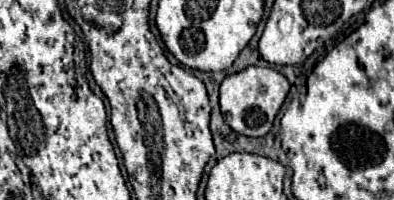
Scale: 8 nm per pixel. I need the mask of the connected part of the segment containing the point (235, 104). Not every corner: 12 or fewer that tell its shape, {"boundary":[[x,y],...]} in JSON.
{"boundary":[[249,66],[221,82],[221,114],[237,134],[261,138],[289,82]]}

